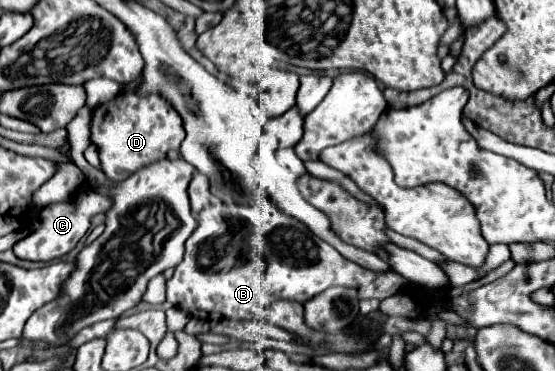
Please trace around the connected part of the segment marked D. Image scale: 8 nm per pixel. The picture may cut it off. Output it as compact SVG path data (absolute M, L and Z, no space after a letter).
M141 75L135 81L121 85L121 91L111 101L93 109L91 143L99 151L101 161L99 169L111 181L123 181L141 167L165 159L167 151L177 149L185 139L183 119L173 109L173 105L155 93L139 97L137 93L139 83Z

